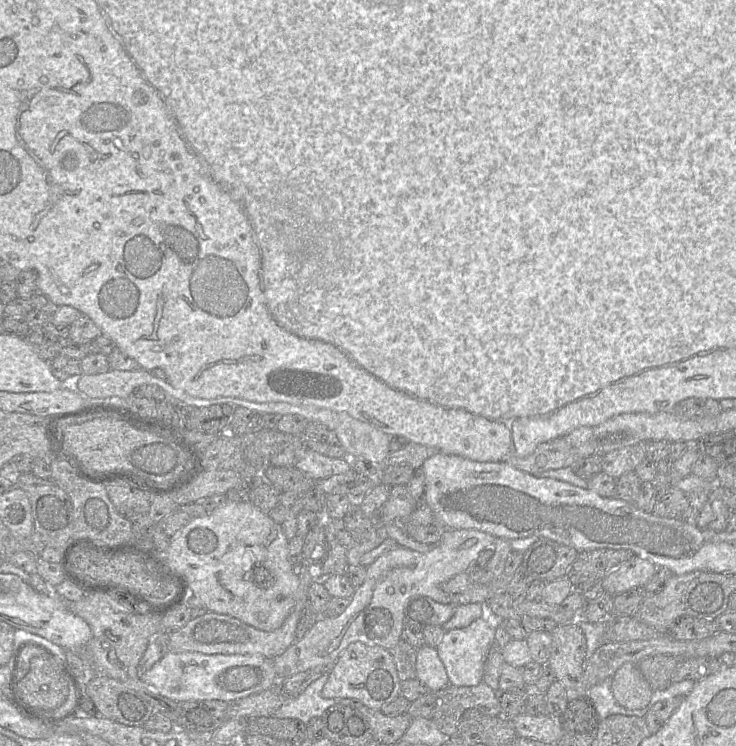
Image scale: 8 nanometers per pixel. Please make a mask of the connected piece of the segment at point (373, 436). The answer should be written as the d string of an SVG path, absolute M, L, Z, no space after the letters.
M222 397L224 399L237 400L239 407L248 408L252 411L257 411L262 414L275 413L275 414L298 414L305 417L308 421L317 421L326 425L332 430L341 445L343 446L346 457L365 458L373 464L385 464L387 457L390 453L389 444L390 436L383 431L375 428L373 425L358 420L346 412L335 411L327 408L320 408L311 405L296 405L287 402L252 402L234 397Z

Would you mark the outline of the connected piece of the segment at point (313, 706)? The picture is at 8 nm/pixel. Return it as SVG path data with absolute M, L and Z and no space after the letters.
M324 673L309 684L306 689L296 698L286 701L274 714L273 716L276 718L290 718L295 720L300 720L304 724L306 724L313 717L320 717L329 707L337 704L349 705L353 707L353 702L356 700L352 700L349 698L324 698L321 695L321 691L323 686L327 682L329 677L329 673Z

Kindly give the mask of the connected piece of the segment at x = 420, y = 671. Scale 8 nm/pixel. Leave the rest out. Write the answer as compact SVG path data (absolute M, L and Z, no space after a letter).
M427 644L417 648L416 678L432 691L438 691L450 685L446 669L436 648Z

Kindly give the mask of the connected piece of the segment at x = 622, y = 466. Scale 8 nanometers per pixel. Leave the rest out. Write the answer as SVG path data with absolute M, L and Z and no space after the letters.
M645 443L614 450L603 456L602 472L618 479L625 473L635 472L636 467L645 458Z

